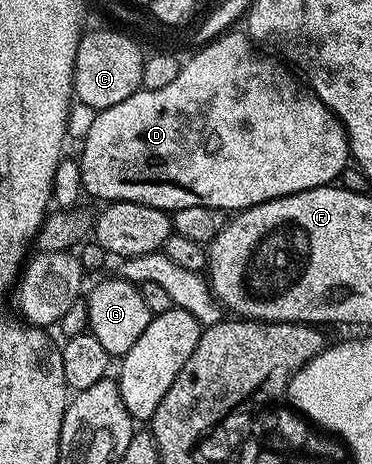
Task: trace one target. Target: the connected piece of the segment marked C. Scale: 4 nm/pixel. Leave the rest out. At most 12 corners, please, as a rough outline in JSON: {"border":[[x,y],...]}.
{"border":[[121,36],[84,40],[72,91],[97,110],[141,91],[137,49]]}

